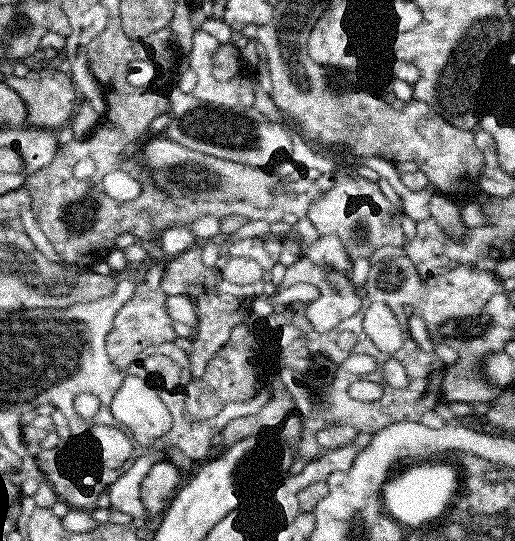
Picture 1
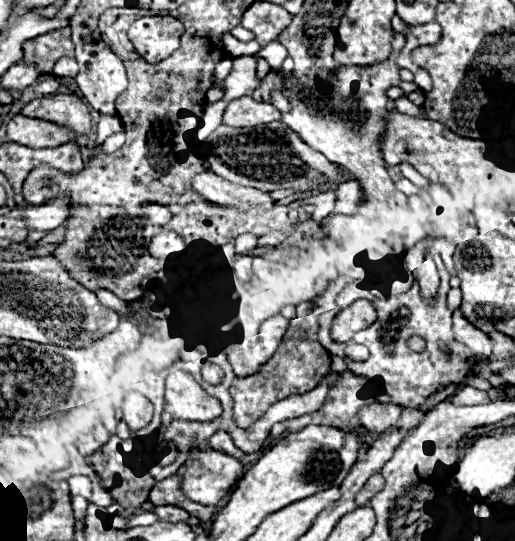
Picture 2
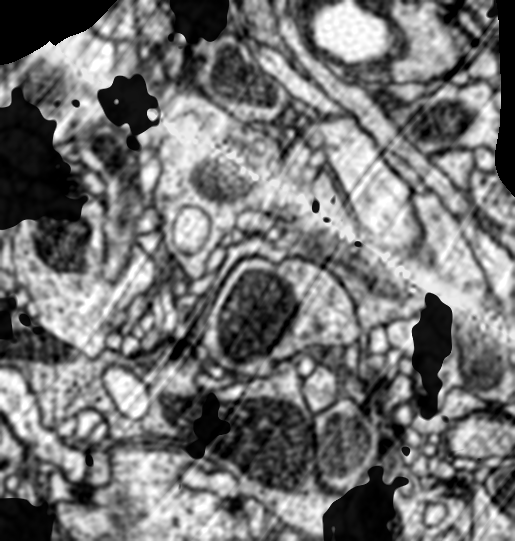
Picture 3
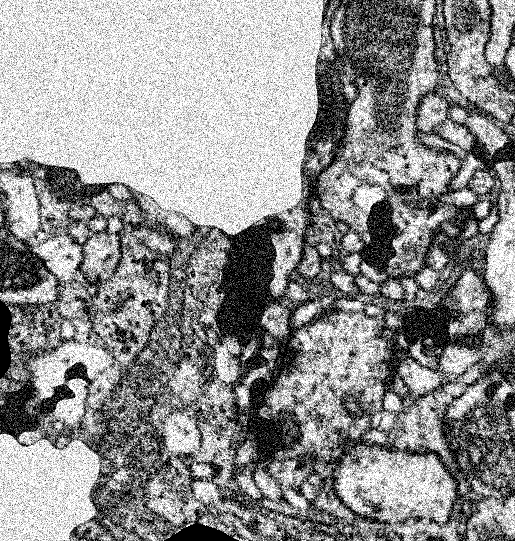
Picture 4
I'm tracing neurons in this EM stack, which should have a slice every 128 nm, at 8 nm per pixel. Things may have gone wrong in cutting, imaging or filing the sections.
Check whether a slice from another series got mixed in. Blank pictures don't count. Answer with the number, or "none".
4

